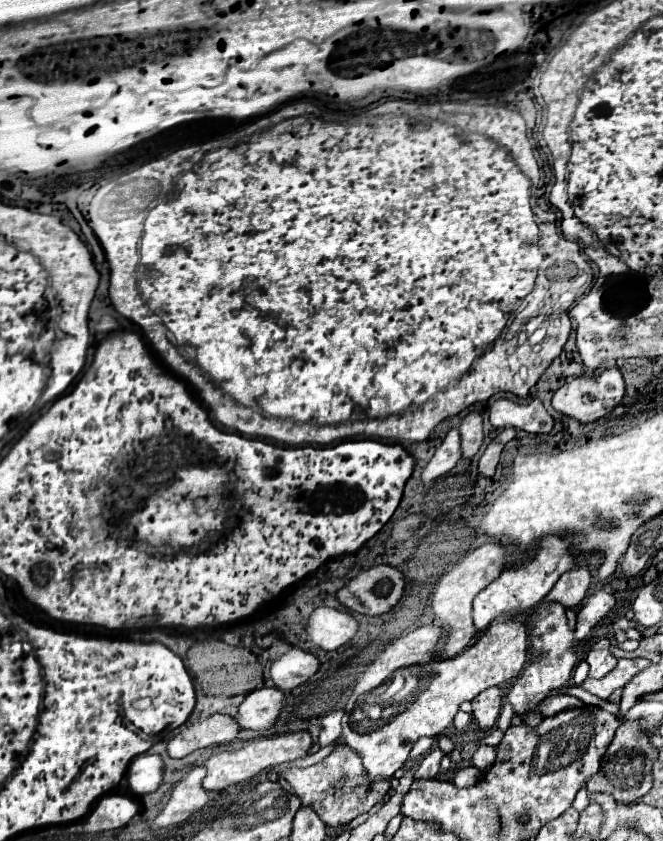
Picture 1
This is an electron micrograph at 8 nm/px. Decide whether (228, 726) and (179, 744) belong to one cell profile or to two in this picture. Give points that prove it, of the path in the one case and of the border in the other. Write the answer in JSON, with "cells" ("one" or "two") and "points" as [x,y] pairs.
{"cells":"one","points":[[204,739]]}

